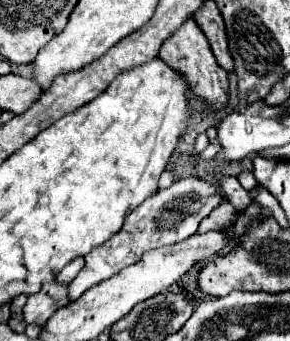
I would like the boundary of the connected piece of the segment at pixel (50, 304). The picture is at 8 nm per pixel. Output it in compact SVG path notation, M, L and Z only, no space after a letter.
M57 281L51 283L43 283L41 291L35 295L29 295L27 305L23 307L23 317L25 323L33 323L33 325L45 325L47 319L63 305L69 303L67 299L67 291L69 285L59 285Z

